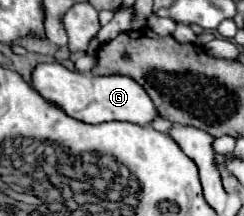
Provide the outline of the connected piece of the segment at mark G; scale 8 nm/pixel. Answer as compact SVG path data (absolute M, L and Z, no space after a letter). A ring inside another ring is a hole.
M59 63L37 65L31 79L33 87L53 105L59 105L67 115L83 123L105 123L105 121L127 121L137 125L149 125L159 117L147 91L127 75L103 75L93 77L91 73L69 71Z

